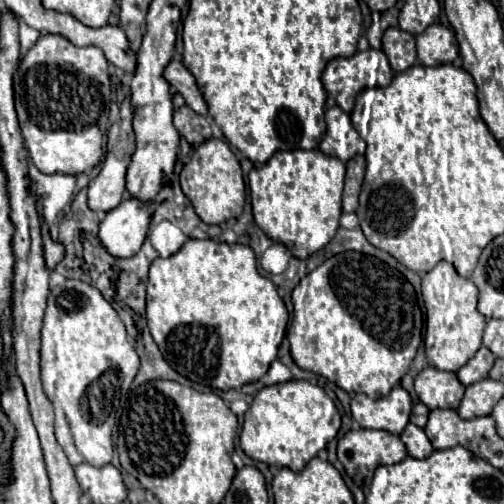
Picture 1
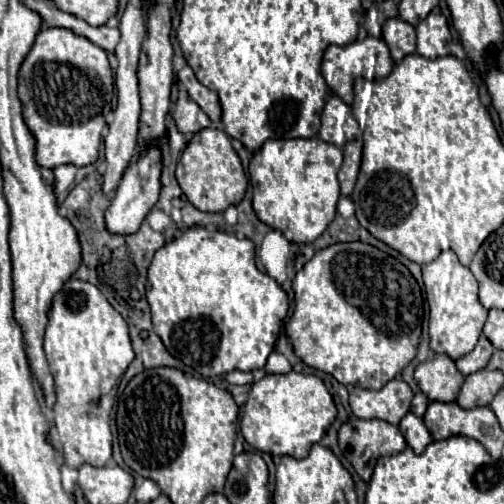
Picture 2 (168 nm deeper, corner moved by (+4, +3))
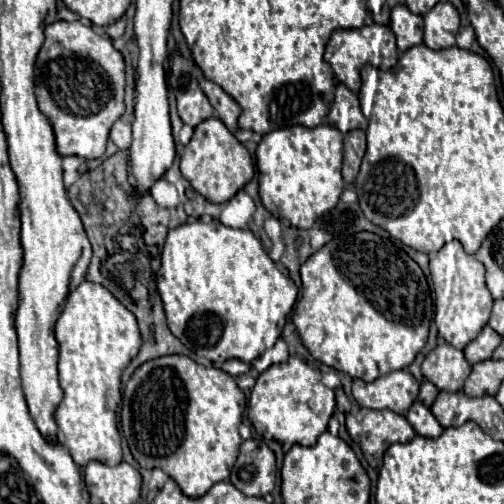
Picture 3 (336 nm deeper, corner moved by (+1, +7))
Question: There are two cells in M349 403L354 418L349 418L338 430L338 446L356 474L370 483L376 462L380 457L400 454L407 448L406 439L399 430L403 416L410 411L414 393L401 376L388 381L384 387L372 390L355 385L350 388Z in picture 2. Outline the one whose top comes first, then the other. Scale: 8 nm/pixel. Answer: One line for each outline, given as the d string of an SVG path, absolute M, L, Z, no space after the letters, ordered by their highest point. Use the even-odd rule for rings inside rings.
M401 376L393 378L384 387L377 390L366 389L355 385L350 388L349 394L349 406L352 409L351 411L354 417L363 420L384 420L389 422L389 424L396 425L396 427L399 427L403 416L410 411L414 395L410 386L402 380Z
M354 417L349 418L339 429L339 449L342 450L342 454L346 456L346 460L352 464L352 468L354 468L356 474L358 474L365 483L370 483L375 464L380 457L400 454L400 452L407 448L406 439L404 439L404 435L400 432L399 427L389 424L389 422L384 420L363 420Z

